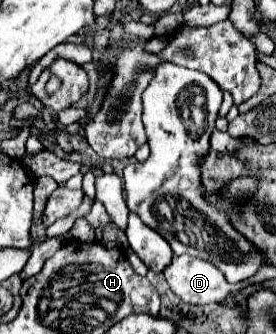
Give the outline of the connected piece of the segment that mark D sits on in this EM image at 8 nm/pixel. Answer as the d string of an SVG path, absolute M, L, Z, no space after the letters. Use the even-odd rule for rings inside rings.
M174 256L164 268L164 276L172 292L188 304L216 304L250 286L246 280L230 284L214 264L194 256Z

